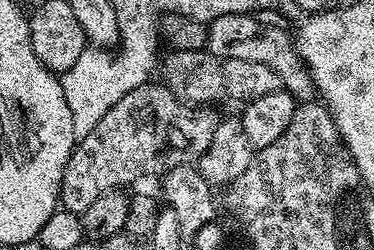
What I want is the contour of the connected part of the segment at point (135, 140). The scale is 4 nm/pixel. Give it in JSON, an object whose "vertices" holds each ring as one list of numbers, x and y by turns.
{"vertices":[[148,80,145,84,133,88,133,92,121,96,121,100,117,100,117,104,113,104,113,108,109,108,105,116,101,116,101,120,93,123,88,129,91,131,76,141,61,176,59,200,62,209,82,213,91,207,97,196,110,190,127,188,130,182,145,177,147,170,166,172,177,166,186,166,194,163,205,152,205,148,209,148,213,132,217,132,220,115,215,115,214,109,200,108,184,101,175,95,170,86,162,81,155,81]]}

